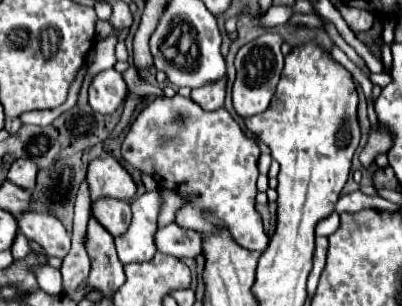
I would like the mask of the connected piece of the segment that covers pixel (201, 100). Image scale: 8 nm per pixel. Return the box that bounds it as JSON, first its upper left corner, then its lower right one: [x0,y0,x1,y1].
[190,77,228,109]

